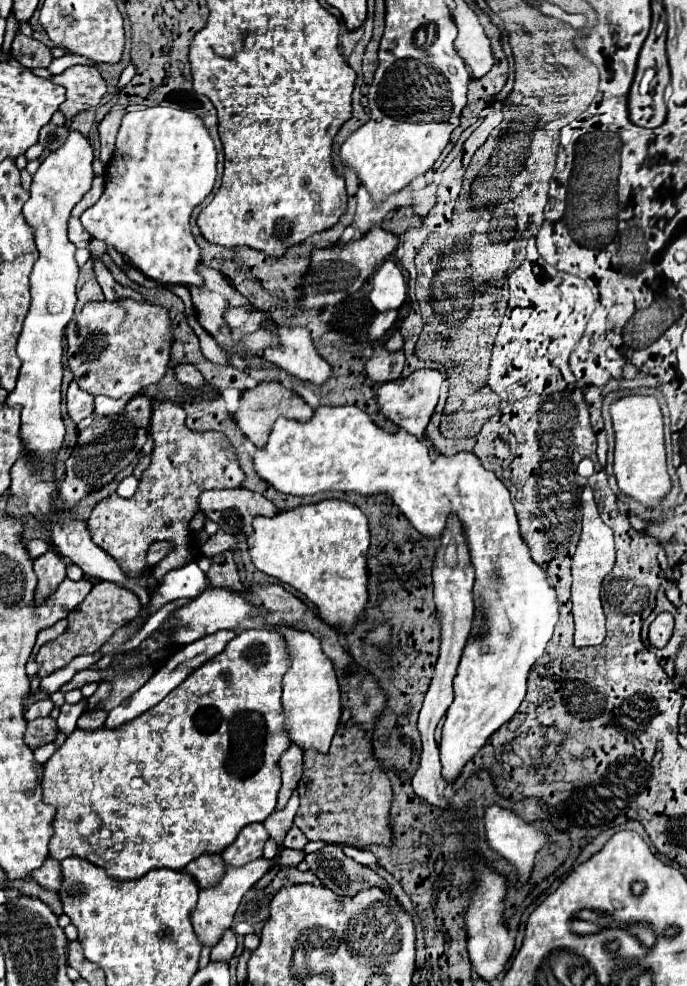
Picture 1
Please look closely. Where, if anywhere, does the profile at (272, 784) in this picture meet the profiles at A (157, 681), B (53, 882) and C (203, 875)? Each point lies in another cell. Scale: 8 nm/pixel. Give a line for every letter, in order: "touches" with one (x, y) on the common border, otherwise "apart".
A: touches (173, 688)
B: touches (54, 859)
C: touches (200, 857)

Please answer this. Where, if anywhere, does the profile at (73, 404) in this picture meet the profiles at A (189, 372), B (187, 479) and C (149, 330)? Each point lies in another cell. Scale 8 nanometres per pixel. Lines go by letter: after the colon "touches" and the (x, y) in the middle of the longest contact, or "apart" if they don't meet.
A: apart
B: apart
C: touches (83, 388)

